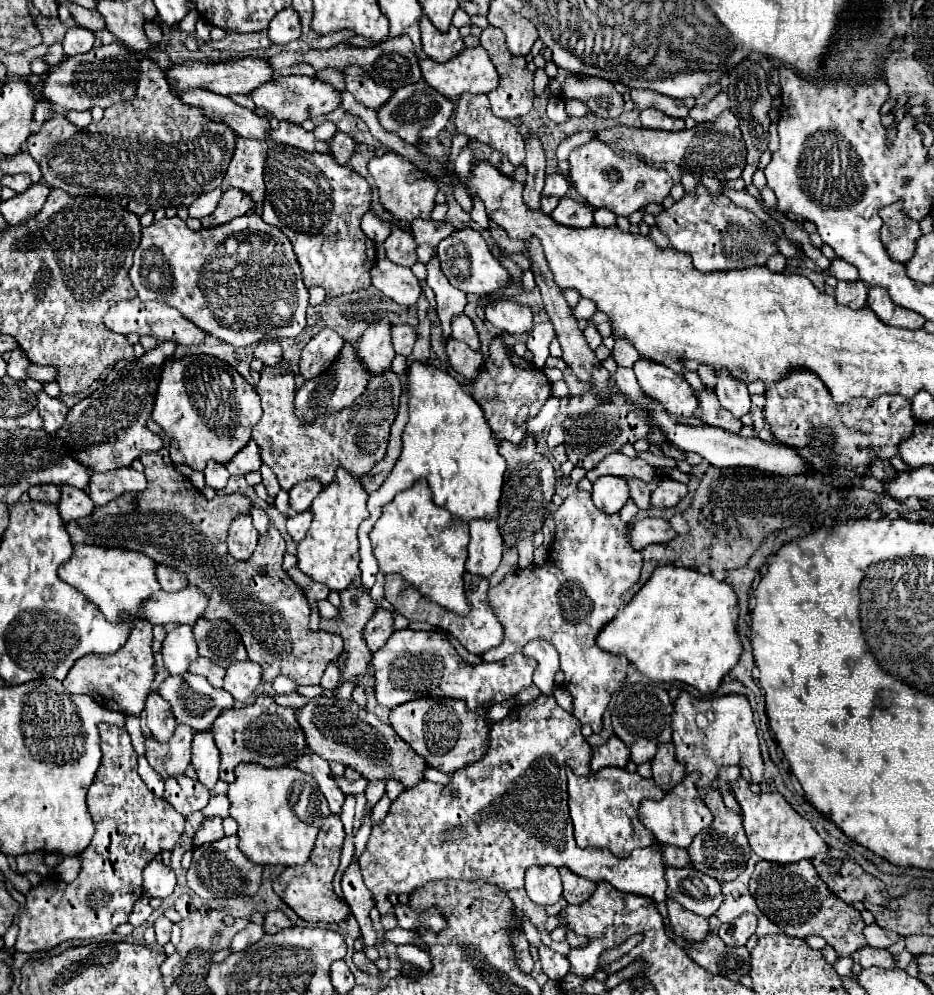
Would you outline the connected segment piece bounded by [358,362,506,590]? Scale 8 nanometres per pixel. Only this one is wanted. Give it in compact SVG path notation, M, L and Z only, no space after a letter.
M414 362L408 370L410 382L410 420L402 434L402 454L392 468L388 480L378 492L370 494L368 511L370 516L362 522L358 530L360 570L362 585L370 590L379 571L373 555L369 533L380 516L380 510L390 502L396 492L410 488L418 478L426 478L434 494L434 504L446 508L452 520L496 520L500 512L502 480L506 470L506 460L498 454L498 440L486 424L482 408L466 392L456 378L448 372L438 370L430 364Z

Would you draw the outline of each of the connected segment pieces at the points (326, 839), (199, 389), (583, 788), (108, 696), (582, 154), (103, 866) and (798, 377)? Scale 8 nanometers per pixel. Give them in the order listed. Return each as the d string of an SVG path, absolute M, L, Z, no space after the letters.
M330 814L320 824L320 834L316 838L316 844L314 844L314 850L312 850L312 856L308 858L308 862L304 866L286 868L278 876L278 880L274 880L274 892L306 922L338 924L350 914L350 908L344 902L340 902L332 890L332 880L338 870L342 844L344 844L342 820L338 814Z
M184 356L180 360L170 358L166 366L162 366L158 390L152 408L152 420L168 434L170 438L170 460L174 464L186 464L192 470L204 470L210 460L226 464L240 452L252 434L252 428L258 424L262 416L262 406L254 386L250 386L230 364L214 358L214 356Z
M602 768L590 776L576 776L570 770L568 776L568 806L574 822L574 838L578 846L610 848L614 856L626 858L636 846L648 846L654 842L652 832L642 828L638 820L638 806L644 798L660 800L664 792L654 784L652 778L642 778L636 772L622 768Z
M138 622L134 632L130 634L128 644L124 644L122 650L110 656L84 656L74 664L74 668L68 672L62 684L68 692L88 694L104 708L122 712L126 716L130 714L140 716L140 712L144 710L144 700L156 678L156 668L154 668L156 662L150 644L152 644L152 626Z
M592 140L574 148L568 156L570 178L574 182L576 192L594 208L610 208L618 216L630 216L634 210L644 208L652 202L662 204L662 200L670 194L672 178L666 170L658 170L648 166L634 152L614 152L610 144L602 140Z
M98 724L98 732L100 732L100 746L102 746L102 752L106 752L106 756L102 756L102 762L100 762L96 777L86 796L88 810L90 810L90 816L92 816L92 822L96 828L94 838L92 838L90 846L84 852L80 852L82 868L80 868L78 878L72 884L66 886L66 884L58 884L58 882L48 882L38 888L32 888L26 894L26 906L18 920L20 934L14 944L14 950L18 950L18 952L46 952L46 950L58 946L60 942L66 942L72 938L94 938L100 934L110 934L110 932L114 932L116 926L128 922L128 914L132 912L134 902L144 894L144 890L142 890L144 866L148 862L152 862L162 850L172 850L184 830L184 816L180 812L176 812L170 802L154 796L146 788L142 778L138 776L138 772L136 772L138 756L132 748L126 728Z
M792 372L778 384L766 388L764 418L776 442L794 448L804 458L812 472L830 478L828 484L834 486L836 490L852 490L856 480L862 480L866 476L874 460L890 460L894 456L894 450L898 454L898 444L912 436L916 420L912 416L910 406L912 406L910 400L906 400L904 396L882 396L876 400L858 398L838 406L834 404L822 380L818 380L818 376L814 376L812 372Z

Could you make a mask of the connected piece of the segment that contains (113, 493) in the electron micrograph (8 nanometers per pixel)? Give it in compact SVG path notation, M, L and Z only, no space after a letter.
M118 468L118 472L92 474L88 494L96 506L104 506L126 492L144 492L144 490L146 490L144 474L132 468Z

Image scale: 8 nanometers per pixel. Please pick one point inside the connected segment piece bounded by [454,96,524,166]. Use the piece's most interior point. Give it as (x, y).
(473, 116)

